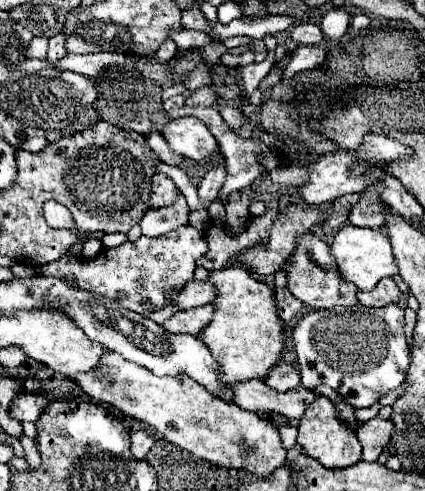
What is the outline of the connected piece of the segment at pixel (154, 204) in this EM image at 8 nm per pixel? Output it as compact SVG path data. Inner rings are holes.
M157 174L153 176L153 194L149 200L149 208L161 208L161 206L169 206L173 200L177 200L179 188L173 184L171 178L167 178L165 174Z

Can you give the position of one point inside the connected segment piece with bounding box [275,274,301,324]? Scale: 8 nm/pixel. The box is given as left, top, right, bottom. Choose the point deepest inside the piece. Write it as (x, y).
(285, 301)

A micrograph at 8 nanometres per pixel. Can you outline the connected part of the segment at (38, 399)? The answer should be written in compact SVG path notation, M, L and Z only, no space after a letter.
M21 392L21 394L17 394L17 396L11 400L7 414L9 414L13 420L19 420L19 422L23 422L23 420L35 422L35 420L39 418L39 414L43 412L45 406L47 406L47 398L45 398L45 396Z

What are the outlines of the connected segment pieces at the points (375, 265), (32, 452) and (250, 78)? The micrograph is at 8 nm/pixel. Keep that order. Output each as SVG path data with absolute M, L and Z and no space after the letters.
M343 226L335 234L335 238L329 246L329 252L335 258L335 264L337 264L341 278L349 284L355 284L363 292L373 290L381 278L385 278L385 276L391 278L393 274L397 274L397 262L395 262L393 252L391 252L389 238L379 228Z
M21 436L21 444L25 448L25 460L27 460L29 468L35 470L41 464L41 458L39 458L39 452L35 448L35 442L31 438L27 438L27 436Z
M269 52L263 62L253 62L249 66L241 68L241 80L243 80L245 96L251 96L251 92L259 88L259 82L269 74L273 64L275 64L275 52Z

